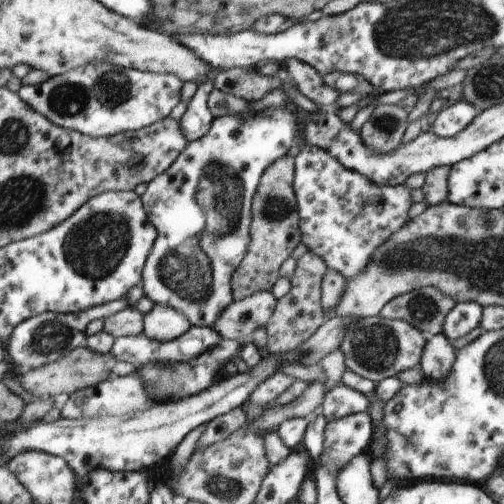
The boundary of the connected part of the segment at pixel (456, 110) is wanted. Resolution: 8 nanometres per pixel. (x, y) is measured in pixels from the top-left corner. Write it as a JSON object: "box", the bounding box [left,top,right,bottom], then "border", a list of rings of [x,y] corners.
{"box":[429,98,475,138],"border":[[[462,98],[452,106],[442,109],[429,129],[442,138],[456,136],[472,122],[475,114],[474,106]]]}

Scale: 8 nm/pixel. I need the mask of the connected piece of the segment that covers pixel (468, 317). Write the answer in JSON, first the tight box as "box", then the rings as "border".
{"box":[443,302,483,342],"border":[[[458,302],[445,318],[443,333],[451,342],[455,341],[480,326],[482,314],[483,306],[477,302]]]}

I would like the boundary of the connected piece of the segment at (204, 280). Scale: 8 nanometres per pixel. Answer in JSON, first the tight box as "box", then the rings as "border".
{"box":[141,103,303,327],"border":[[[286,103],[278,106],[277,108],[268,108],[268,110],[262,110],[260,114],[254,114],[252,110],[246,110],[246,112],[240,112],[234,114],[228,114],[228,116],[220,116],[220,118],[214,117],[214,122],[208,134],[202,136],[200,140],[189,141],[186,145],[184,152],[180,157],[174,161],[172,168],[165,170],[164,173],[158,174],[152,181],[148,183],[147,189],[141,198],[144,200],[145,210],[148,212],[150,220],[153,225],[157,227],[157,240],[153,245],[153,250],[146,259],[145,266],[145,280],[143,281],[144,296],[150,298],[154,304],[162,304],[162,306],[170,306],[174,308],[174,312],[182,312],[188,322],[192,326],[210,327],[216,325],[222,316],[222,313],[233,302],[233,294],[231,289],[232,273],[240,266],[246,252],[248,252],[248,244],[250,244],[250,202],[252,202],[252,196],[258,188],[260,178],[264,174],[264,170],[268,168],[275,160],[282,158],[288,154],[288,150],[292,146],[296,145],[296,140],[300,136],[300,124],[303,122],[301,119],[301,112],[294,106]]]}

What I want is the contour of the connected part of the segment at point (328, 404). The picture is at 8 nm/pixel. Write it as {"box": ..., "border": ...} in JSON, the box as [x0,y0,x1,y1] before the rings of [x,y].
{"box":[320,383,369,422],"border":[[[340,383],[326,393],[320,411],[330,422],[364,412],[369,404],[365,394]]]}

